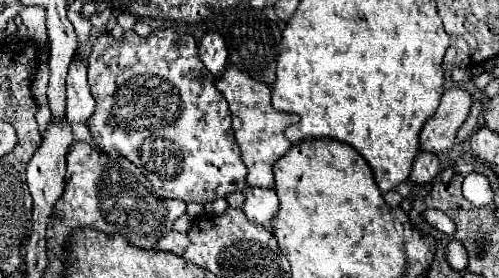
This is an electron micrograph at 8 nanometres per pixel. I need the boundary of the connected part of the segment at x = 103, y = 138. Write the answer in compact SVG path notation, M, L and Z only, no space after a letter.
M163 29L153 31L149 37L139 37L127 31L125 41L119 43L109 33L103 33L97 37L89 57L89 87L97 101L95 113L87 121L95 145L109 157L125 157L141 167L157 195L205 205L217 197L243 191L247 169L233 135L231 111L215 87L215 75L201 63L191 35Z

